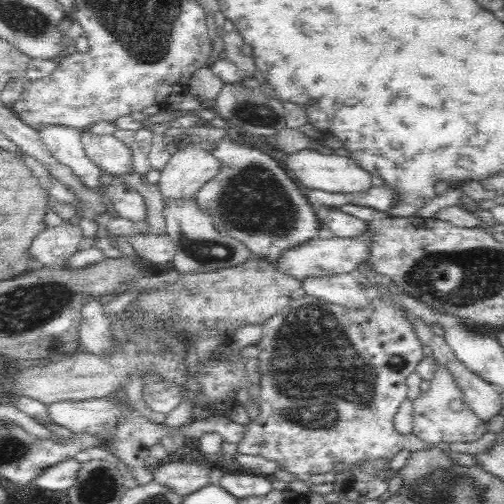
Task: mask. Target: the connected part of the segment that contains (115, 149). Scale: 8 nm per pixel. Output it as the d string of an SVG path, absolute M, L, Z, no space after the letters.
M86 129L82 131L81 144L86 157L96 164L102 173L112 174L116 181L122 181L124 174L128 174L130 170L133 170L129 146L124 145L113 135L98 135Z

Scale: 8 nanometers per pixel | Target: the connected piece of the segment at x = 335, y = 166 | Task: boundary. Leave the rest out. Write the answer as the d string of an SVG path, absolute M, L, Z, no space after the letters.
M300 150L286 160L286 168L294 172L294 180L302 189L320 190L332 194L364 192L371 184L371 174L364 170L354 159L335 154L320 154L312 150Z

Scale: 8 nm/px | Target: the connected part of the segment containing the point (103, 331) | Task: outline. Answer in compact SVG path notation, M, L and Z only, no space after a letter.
M88 296L80 310L79 346L86 351L102 355L112 348L110 343L111 323L102 313L102 302L98 296Z

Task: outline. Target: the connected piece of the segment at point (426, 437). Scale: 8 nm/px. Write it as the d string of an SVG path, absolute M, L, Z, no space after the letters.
M442 365L436 367L429 389L422 391L420 396L413 400L413 417L412 435L424 441L426 446L445 448L454 442L472 442L487 432L486 423L472 413L450 371Z

